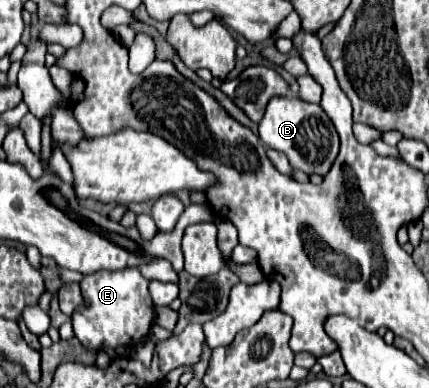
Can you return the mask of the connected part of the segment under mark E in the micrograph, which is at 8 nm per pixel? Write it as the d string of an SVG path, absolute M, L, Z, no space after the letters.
M136 267L124 271L98 271L85 276L80 281L84 303L72 313L74 335L80 343L92 349L116 349L118 345L132 347L142 341L154 323L154 305L148 293L148 283L150 281L144 279Z

